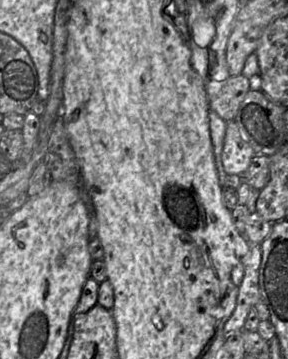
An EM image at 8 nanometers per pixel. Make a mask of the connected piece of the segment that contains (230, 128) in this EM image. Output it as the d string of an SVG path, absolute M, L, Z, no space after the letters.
M227 121L222 151L224 170L229 175L242 175L255 156L252 146L242 137L235 121Z

